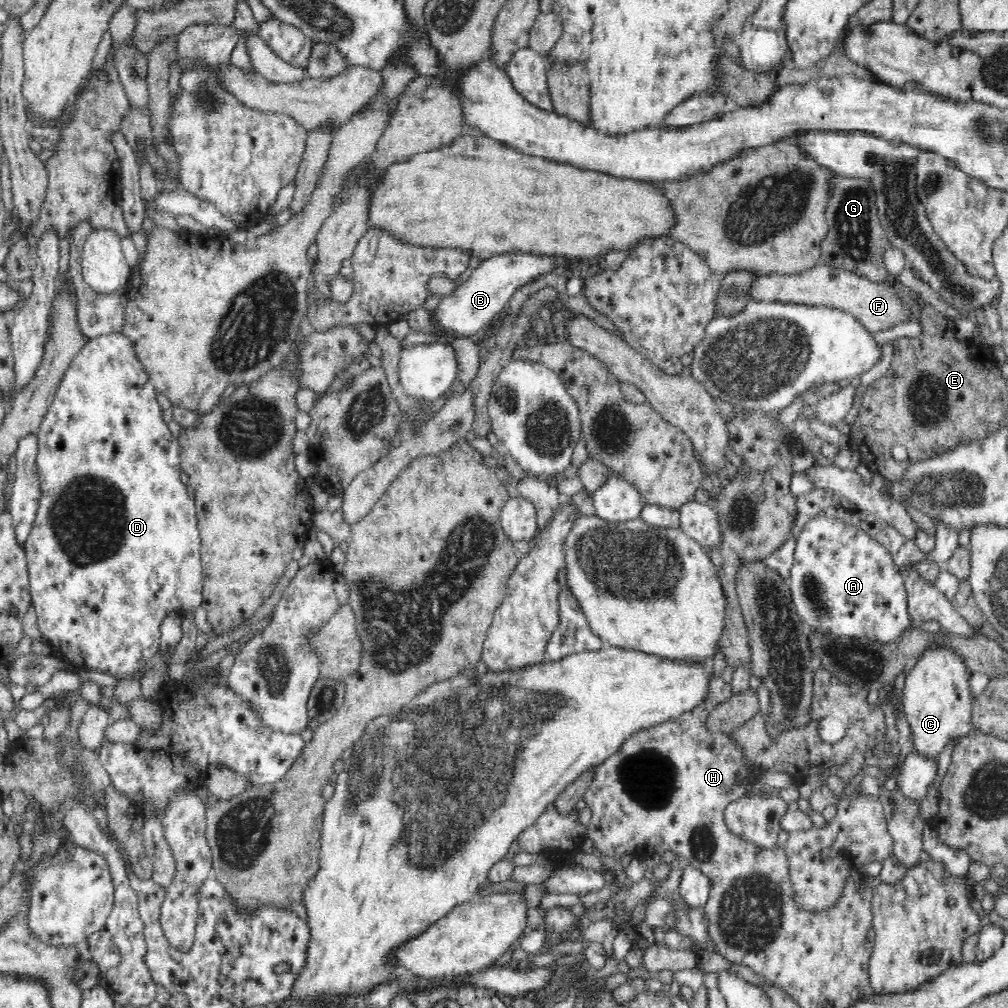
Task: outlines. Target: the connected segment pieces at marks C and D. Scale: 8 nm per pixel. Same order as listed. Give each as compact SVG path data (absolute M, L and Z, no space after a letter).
M932 648L924 652L912 670L906 675L902 690L902 710L910 724L910 744L916 756L924 761L938 762L953 738L964 737L970 729L971 706L967 690L967 674L970 670L947 648Z
M119 333L89 339L72 360L59 384L54 402L36 432L39 440L35 460L39 480L38 508L34 524L22 544L27 560L31 604L36 611L40 636L50 643L55 655L74 667L120 675L122 678L144 666L152 655L159 652L161 622L169 612L181 613L201 606L203 583L199 549L201 539L197 529L195 501L190 498L187 485L180 479L182 471L179 467L179 444L162 419L154 386L149 384L141 362L135 357L131 344L125 338Z

